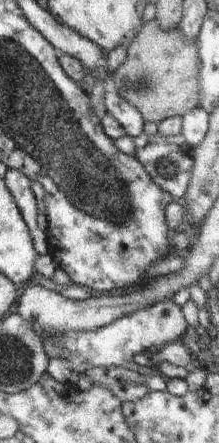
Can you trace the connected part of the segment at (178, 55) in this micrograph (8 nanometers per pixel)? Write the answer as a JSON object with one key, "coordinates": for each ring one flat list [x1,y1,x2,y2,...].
{"coordinates":[[153,18,142,26,137,36,128,44,125,62,112,72,111,85,120,97,130,102,141,113,144,122,159,124,169,117,182,117,189,109,198,106,199,67,198,40,188,39,179,27,162,29,159,21]]}

